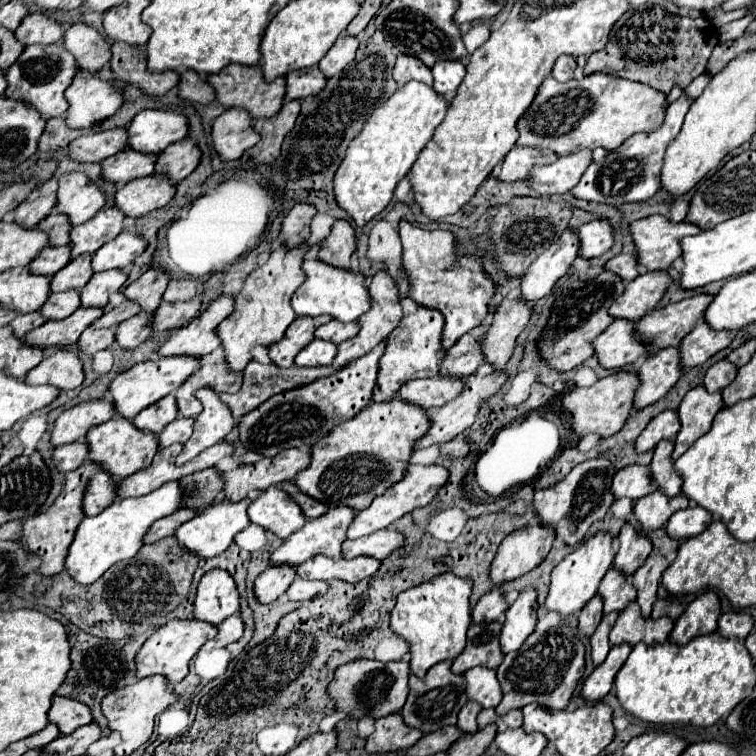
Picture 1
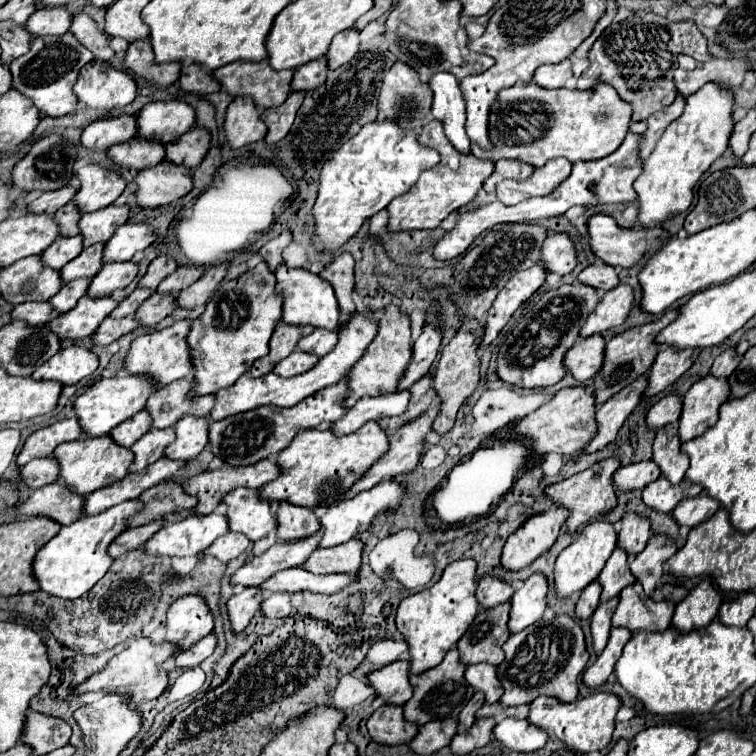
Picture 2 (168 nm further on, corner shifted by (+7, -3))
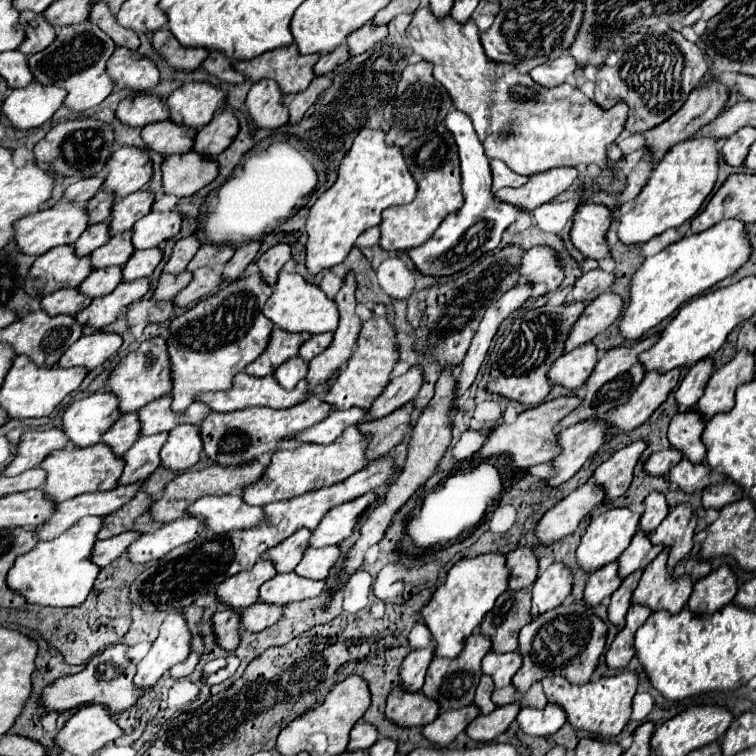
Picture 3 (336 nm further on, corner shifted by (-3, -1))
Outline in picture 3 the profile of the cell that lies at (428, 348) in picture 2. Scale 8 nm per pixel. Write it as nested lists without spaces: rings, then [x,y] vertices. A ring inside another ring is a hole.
[[[412,366],[408,372],[404,372],[402,376],[394,378],[388,384],[388,388],[382,392],[382,396],[372,404],[370,414],[368,414],[366,420],[388,416],[396,408],[400,408],[406,402],[414,400],[418,390],[422,388],[422,382],[424,382],[424,374],[422,374],[420,366]]]

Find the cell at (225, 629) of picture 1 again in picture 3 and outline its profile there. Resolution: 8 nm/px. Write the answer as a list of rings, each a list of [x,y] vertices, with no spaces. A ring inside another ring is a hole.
[[[192,652],[184,662],[176,664],[176,666],[170,670],[170,676],[174,676],[174,678],[184,678],[184,676],[192,674],[192,670],[196,668],[198,662],[200,662],[200,654],[198,654],[198,652]]]

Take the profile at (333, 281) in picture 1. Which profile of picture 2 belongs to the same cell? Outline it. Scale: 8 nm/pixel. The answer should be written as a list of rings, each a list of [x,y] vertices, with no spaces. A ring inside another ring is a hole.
[[[284,264],[276,270],[276,294],[282,292],[282,322],[290,326],[310,324],[314,328],[336,330],[338,306],[334,300],[334,290],[320,276],[310,274],[304,268],[286,268]]]

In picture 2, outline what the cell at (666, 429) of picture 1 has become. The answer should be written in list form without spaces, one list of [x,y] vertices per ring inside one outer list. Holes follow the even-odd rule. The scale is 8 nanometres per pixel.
[[[666,394],[662,400],[658,400],[650,410],[648,410],[648,418],[646,422],[650,424],[650,428],[658,430],[666,424],[674,424],[680,418],[682,412],[682,400],[678,394]]]

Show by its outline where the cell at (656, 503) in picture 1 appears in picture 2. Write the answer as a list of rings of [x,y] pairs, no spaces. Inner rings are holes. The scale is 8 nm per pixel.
[[[660,476],[644,488],[644,504],[652,506],[658,512],[670,512],[680,500],[698,496],[700,492],[702,486],[692,484],[690,480],[682,480],[678,486],[672,486],[666,476]]]

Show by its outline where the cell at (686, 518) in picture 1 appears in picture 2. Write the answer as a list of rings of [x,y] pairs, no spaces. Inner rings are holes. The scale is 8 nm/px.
[[[710,496],[686,498],[674,508],[674,518],[680,526],[696,526],[698,522],[708,520],[718,508],[720,508],[720,502]]]

